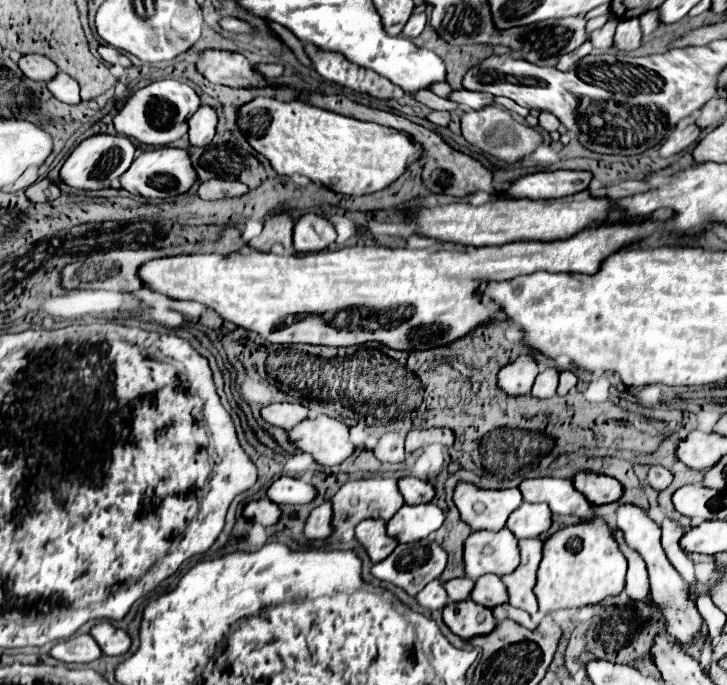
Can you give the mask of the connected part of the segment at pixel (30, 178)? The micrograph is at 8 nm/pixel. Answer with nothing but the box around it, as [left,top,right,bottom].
[9,166,39,192]

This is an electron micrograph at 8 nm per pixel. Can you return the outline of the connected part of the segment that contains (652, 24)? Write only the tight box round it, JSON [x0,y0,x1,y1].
[641,10,661,36]

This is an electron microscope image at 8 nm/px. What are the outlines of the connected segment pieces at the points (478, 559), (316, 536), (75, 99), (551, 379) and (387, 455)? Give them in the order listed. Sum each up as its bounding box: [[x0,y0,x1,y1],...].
[[465,528,519,580],[303,502,333,540],[47,72,81,104],[531,368,559,398],[375,432,405,462]]

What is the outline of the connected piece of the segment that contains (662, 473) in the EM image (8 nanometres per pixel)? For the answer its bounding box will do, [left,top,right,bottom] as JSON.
[649,466,673,490]

